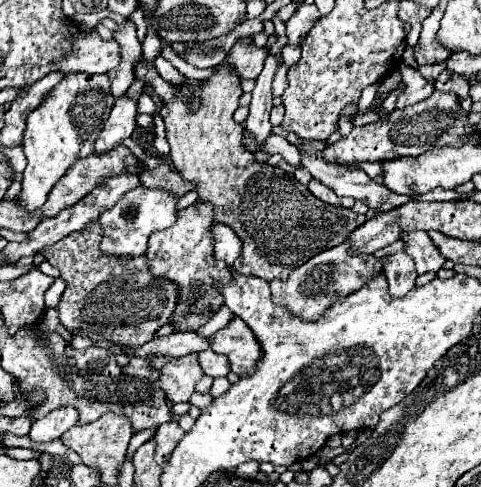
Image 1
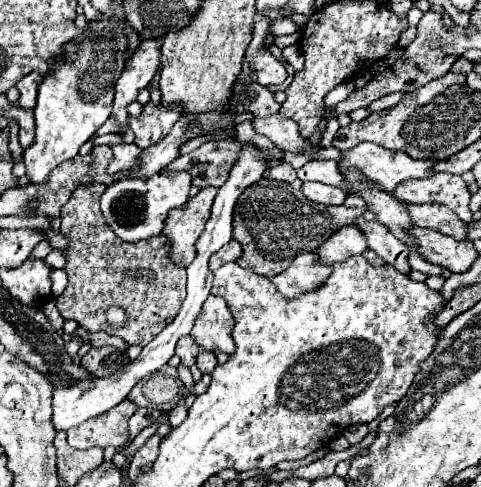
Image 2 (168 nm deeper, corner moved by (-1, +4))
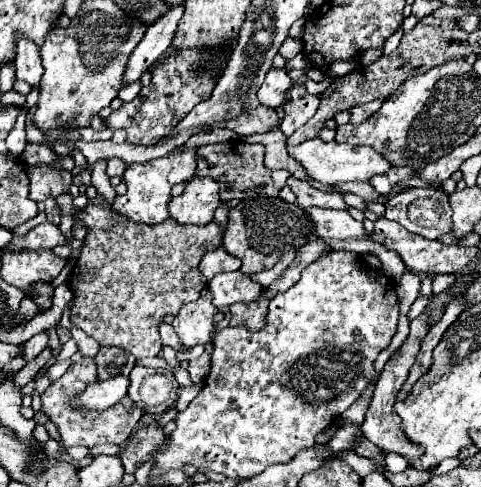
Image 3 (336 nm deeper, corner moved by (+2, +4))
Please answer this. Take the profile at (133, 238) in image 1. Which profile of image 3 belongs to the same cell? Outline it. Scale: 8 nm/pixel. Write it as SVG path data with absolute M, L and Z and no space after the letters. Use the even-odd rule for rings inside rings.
M175 148L173 152L169 152L163 158L145 162L145 164L131 164L127 166L123 178L127 184L127 192L123 196L115 198L113 208L127 216L133 222L141 222L141 224L159 224L165 222L169 218L169 192L173 188L173 184L179 182L187 182L189 178L195 176L195 168L197 168L197 160L195 160L195 150L197 148Z

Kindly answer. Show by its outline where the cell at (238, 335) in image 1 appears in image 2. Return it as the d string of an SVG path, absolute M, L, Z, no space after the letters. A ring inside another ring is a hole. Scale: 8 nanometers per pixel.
M208 296L196 324L192 328L192 340L204 350L232 354L236 350L232 340L232 310L218 296Z

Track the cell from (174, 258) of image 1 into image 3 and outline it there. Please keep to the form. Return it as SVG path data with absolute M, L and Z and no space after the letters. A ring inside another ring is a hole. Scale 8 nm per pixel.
M193 176L185 182L183 194L169 202L169 212L179 224L205 226L213 220L217 204L221 204L217 180Z

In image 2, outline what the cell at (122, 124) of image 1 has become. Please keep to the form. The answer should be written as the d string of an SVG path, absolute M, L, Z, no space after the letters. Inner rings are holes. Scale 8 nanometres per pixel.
M142 40L136 48L132 60L128 62L126 70L122 72L120 80L116 82L116 96L114 96L114 112L112 118L116 120L118 128L126 128L130 114L128 106L136 100L138 92L150 84L160 64L160 42L158 40Z

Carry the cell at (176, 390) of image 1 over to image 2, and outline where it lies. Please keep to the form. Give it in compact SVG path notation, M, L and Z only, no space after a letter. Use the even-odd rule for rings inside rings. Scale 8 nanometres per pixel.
M180 338L176 344L176 354L180 356L184 366L192 366L198 356L198 344L192 338Z

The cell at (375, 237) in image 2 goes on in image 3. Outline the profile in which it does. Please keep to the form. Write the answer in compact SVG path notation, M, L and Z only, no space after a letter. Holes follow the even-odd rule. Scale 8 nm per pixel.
M305 208L305 214L313 220L317 238L339 238L339 240L365 240L369 238L363 224L353 220L345 210Z

